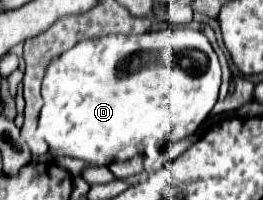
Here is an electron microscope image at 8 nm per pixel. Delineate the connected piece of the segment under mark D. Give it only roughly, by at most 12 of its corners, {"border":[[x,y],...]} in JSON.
{"border":[[192,28],[50,60],[50,156],[110,166],[198,130],[220,62]]}

